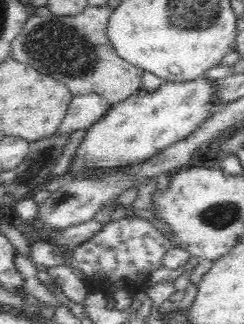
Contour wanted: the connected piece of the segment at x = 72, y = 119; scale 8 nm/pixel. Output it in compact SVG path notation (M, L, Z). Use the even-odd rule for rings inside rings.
M95 92L73 97L64 120L53 136L70 134L73 130L78 129L89 129L95 122L103 118L111 106L112 104Z

